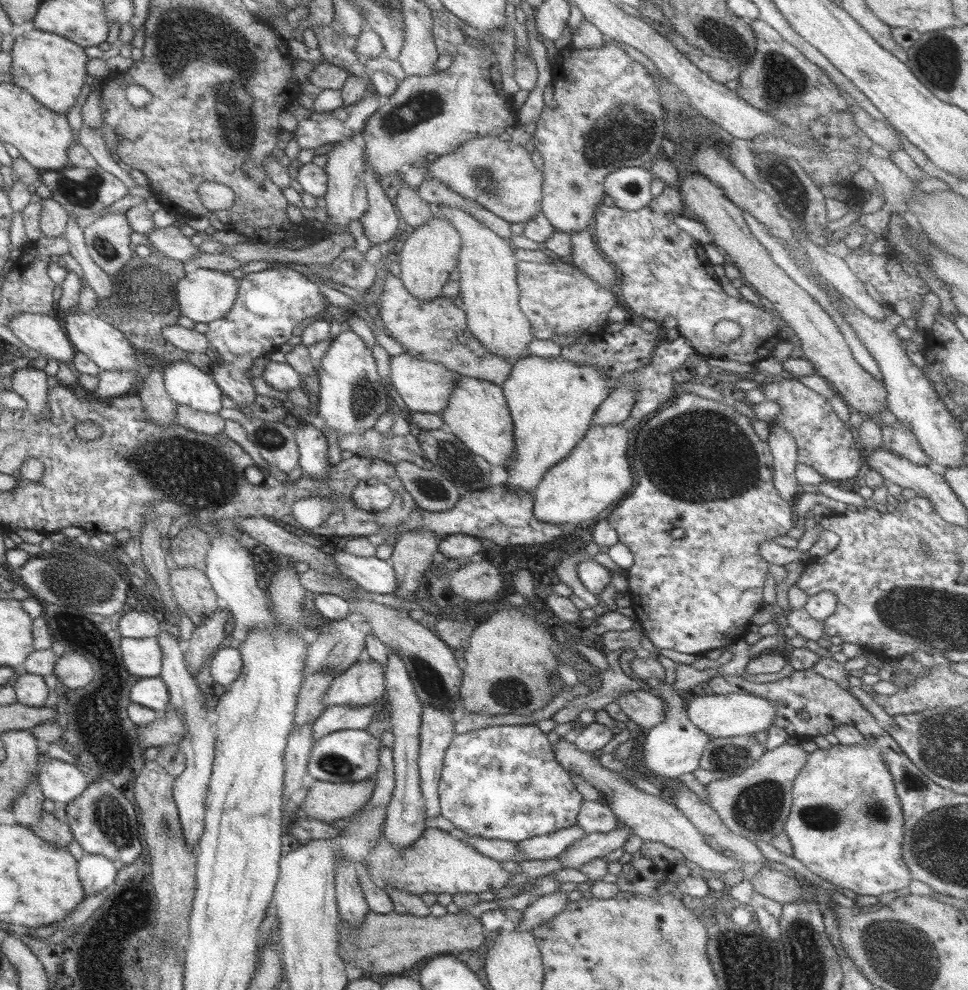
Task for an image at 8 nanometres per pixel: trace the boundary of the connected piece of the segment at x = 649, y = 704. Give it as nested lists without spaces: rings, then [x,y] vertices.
[[[642,689],[626,692],[615,701],[630,720],[641,728],[649,729],[665,719],[665,703],[655,692]]]

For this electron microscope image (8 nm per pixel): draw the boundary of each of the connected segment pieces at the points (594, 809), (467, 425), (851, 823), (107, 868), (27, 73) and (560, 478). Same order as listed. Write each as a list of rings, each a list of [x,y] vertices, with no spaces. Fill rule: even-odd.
[[[582,801],[578,817],[576,817],[576,826],[590,833],[605,833],[618,828],[618,818],[605,801]]]
[[[458,376],[442,418],[442,430],[452,432],[470,452],[482,457],[488,464],[506,468],[514,451],[514,424],[508,410],[502,387],[478,377]]]
[[[871,742],[860,746],[836,744],[808,754],[806,764],[794,779],[792,798],[784,830],[792,842],[792,857],[800,860],[812,874],[860,896],[878,896],[907,889],[911,873],[901,854],[904,814],[892,774],[882,760],[882,752]]]
[[[84,854],[78,860],[77,872],[86,897],[106,890],[114,882],[120,867],[117,861],[106,856]]]
[[[33,29],[17,36],[8,51],[12,56],[12,66],[8,71],[11,82],[28,92],[43,108],[58,115],[67,115],[77,103],[88,76],[86,64],[90,58],[85,48],[62,36]]]
[[[621,424],[590,426],[580,442],[564,460],[554,464],[532,490],[534,518],[556,526],[577,526],[597,519],[605,508],[614,506],[634,488],[634,472],[630,466],[632,431]]]

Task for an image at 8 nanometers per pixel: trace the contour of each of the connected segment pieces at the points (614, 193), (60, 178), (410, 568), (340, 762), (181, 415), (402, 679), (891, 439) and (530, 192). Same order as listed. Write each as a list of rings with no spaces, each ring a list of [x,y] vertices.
[[[647,166],[618,168],[603,180],[603,190],[624,210],[637,211],[654,198],[650,184],[654,176]]]
[[[70,166],[56,171],[46,171],[41,174],[41,183],[50,188],[52,199],[62,204],[68,215],[84,216],[102,211],[104,207],[124,198],[128,194],[128,187],[110,172],[97,168],[77,168]]]
[[[416,529],[400,534],[392,547],[389,560],[398,579],[395,596],[405,602],[414,598],[425,571],[438,554],[439,539],[430,529]]]
[[[338,730],[314,741],[308,756],[308,779],[336,784],[360,782],[376,774],[379,766],[381,742],[367,730]]]
[[[178,405],[173,424],[204,435],[218,435],[224,432],[224,421],[218,413],[210,414]]]
[[[394,652],[388,654],[386,662],[385,694],[390,704],[389,729],[394,735],[392,744],[393,763],[395,774],[395,787],[392,798],[386,806],[386,818],[384,819],[384,838],[388,840],[397,850],[405,850],[413,844],[426,829],[426,807],[422,799],[422,789],[420,788],[419,770],[417,760],[420,746],[420,725],[421,711],[423,705],[417,698],[414,685],[404,660]]]
[[[896,422],[896,424],[892,424],[892,428],[882,426],[881,432],[883,439],[880,448],[903,457],[904,460],[910,460],[912,464],[924,466],[930,463],[928,456],[920,448],[918,440],[910,432],[910,428],[904,428],[900,422]]]
[[[496,136],[464,142],[455,152],[430,163],[425,174],[425,178],[428,177],[440,180],[460,196],[482,205],[510,225],[528,223],[541,212],[542,172],[532,162],[531,154],[525,146],[512,141],[504,142]]]

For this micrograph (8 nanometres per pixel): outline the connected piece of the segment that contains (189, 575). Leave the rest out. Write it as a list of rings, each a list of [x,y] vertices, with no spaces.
[[[187,567],[170,570],[169,586],[177,606],[184,610],[195,627],[201,626],[221,606],[208,578],[197,569]]]

